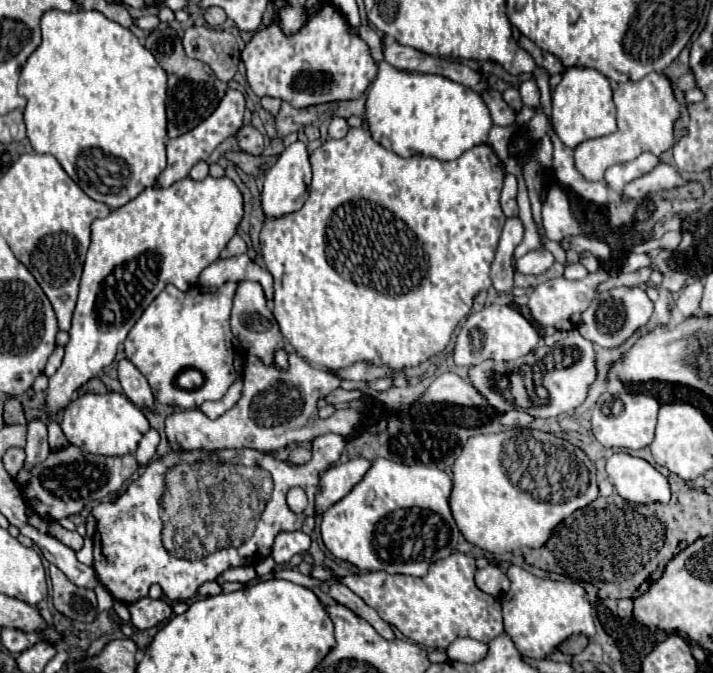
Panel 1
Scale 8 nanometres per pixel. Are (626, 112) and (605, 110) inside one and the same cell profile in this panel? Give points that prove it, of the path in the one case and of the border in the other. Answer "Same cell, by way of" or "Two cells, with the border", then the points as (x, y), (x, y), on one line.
Two cells, with the border (574, 149), (581, 142), (585, 142), (585, 140), (608, 136), (617, 131), (617, 107), (612, 97), (613, 86)

